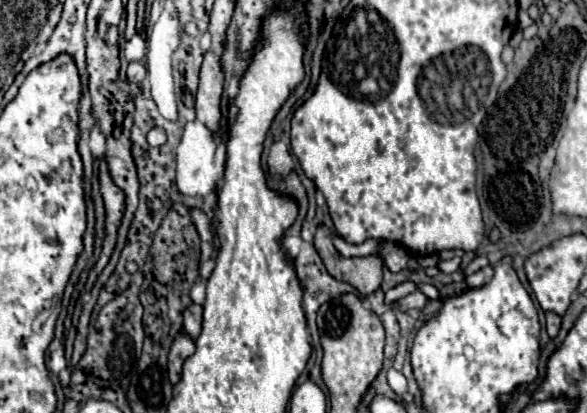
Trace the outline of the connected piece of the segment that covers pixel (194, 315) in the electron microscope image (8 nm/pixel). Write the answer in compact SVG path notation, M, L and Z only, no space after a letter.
M190 304L184 310L184 330L188 336L196 338L202 328L202 306L200 304Z

